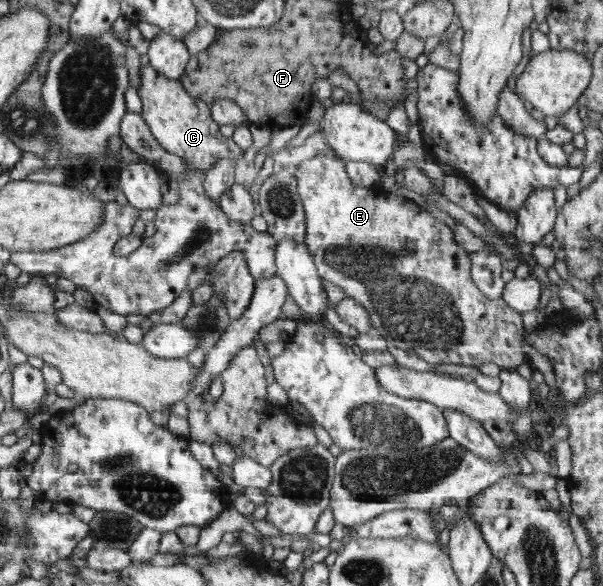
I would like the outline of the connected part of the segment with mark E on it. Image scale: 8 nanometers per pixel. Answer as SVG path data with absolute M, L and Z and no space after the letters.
M333 149L325 153L320 152L318 156L311 160L303 161L297 171L297 190L299 190L299 196L303 200L305 214L307 214L305 242L309 252L312 253L316 260L316 266L319 269L321 278L339 286L349 299L355 300L367 308L376 334L383 336L387 340L388 346L395 346L407 351L412 350L417 356L427 361L428 365L462 364L463 366L479 367L481 364L485 364L485 362L494 362L500 368L515 369L517 366L521 366L523 362L529 362L527 360L528 356L525 354L525 350L523 350L525 348L523 346L525 330L521 313L509 307L503 302L503 299L495 301L485 297L485 294L472 277L473 262L471 262L471 252L466 252L455 242L453 239L453 228L449 228L442 221L431 216L419 203L415 204L413 200L407 197L388 194L387 191L379 192L379 190L373 190L370 187L356 185L347 172L347 162L337 158L336 154Z

